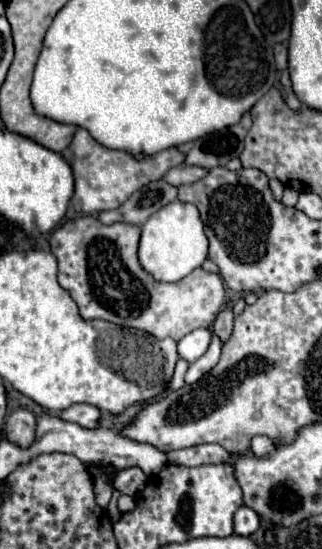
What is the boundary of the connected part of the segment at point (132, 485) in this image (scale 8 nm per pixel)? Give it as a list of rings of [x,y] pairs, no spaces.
[[[124,468],[122,472],[116,474],[113,482],[112,498],[107,507],[111,522],[117,522],[122,516],[119,511],[115,511],[120,494],[136,496],[138,492],[142,492],[144,486],[146,486],[146,476],[140,468]]]

